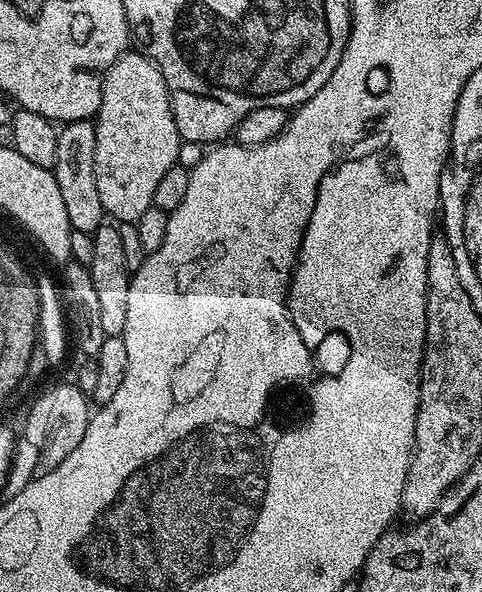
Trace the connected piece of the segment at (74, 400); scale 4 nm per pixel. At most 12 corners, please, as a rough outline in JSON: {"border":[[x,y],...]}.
{"border":[[75,382],[28,411],[33,476],[58,469],[86,437],[90,399]]}

